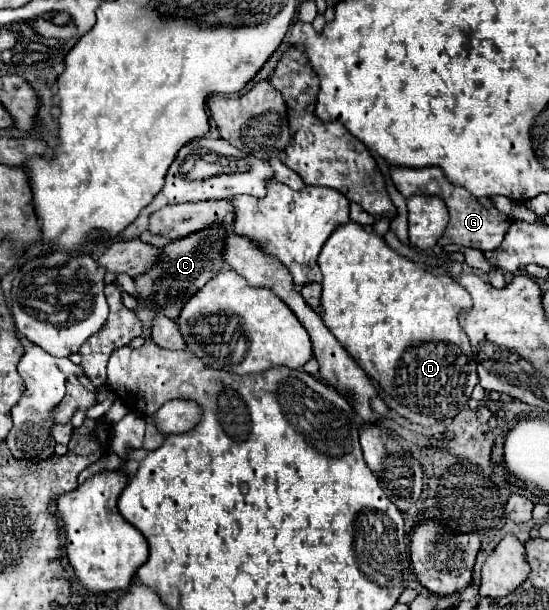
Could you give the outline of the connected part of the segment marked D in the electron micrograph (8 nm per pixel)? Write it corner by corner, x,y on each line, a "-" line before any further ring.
346,222
330,234
324,244
318,264
322,270
322,310
324,324
348,350
354,362
376,380
382,390
404,404
406,408
432,416
436,420
450,420
458,410
466,408
472,388
478,384
476,362
470,350
466,332
460,326
460,314
470,310
470,294
450,276
428,274
424,264
414,264
394,252
382,236
368,232
356,222

